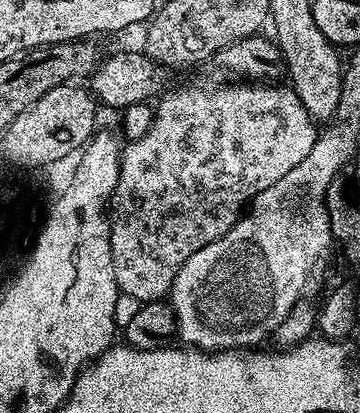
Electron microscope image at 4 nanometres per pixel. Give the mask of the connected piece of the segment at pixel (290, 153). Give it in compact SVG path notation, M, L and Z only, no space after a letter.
M247 80L231 81L235 82L191 82L188 86L177 87L176 90L169 91L170 89L168 89L158 99L159 104L157 102L154 107L154 118L149 124L149 130L140 139L128 141L122 147L119 156L117 188L113 192L109 207L111 263L115 273L115 282L119 286L119 293L133 296L140 304L162 299L170 291L178 270L194 253L229 232L231 226L240 219L245 207L252 199L259 193L265 192L270 185L276 184L281 176L288 175L313 149L317 137L317 129L315 130L317 122L311 118L294 88L287 84L275 86L279 84L252 84Z

